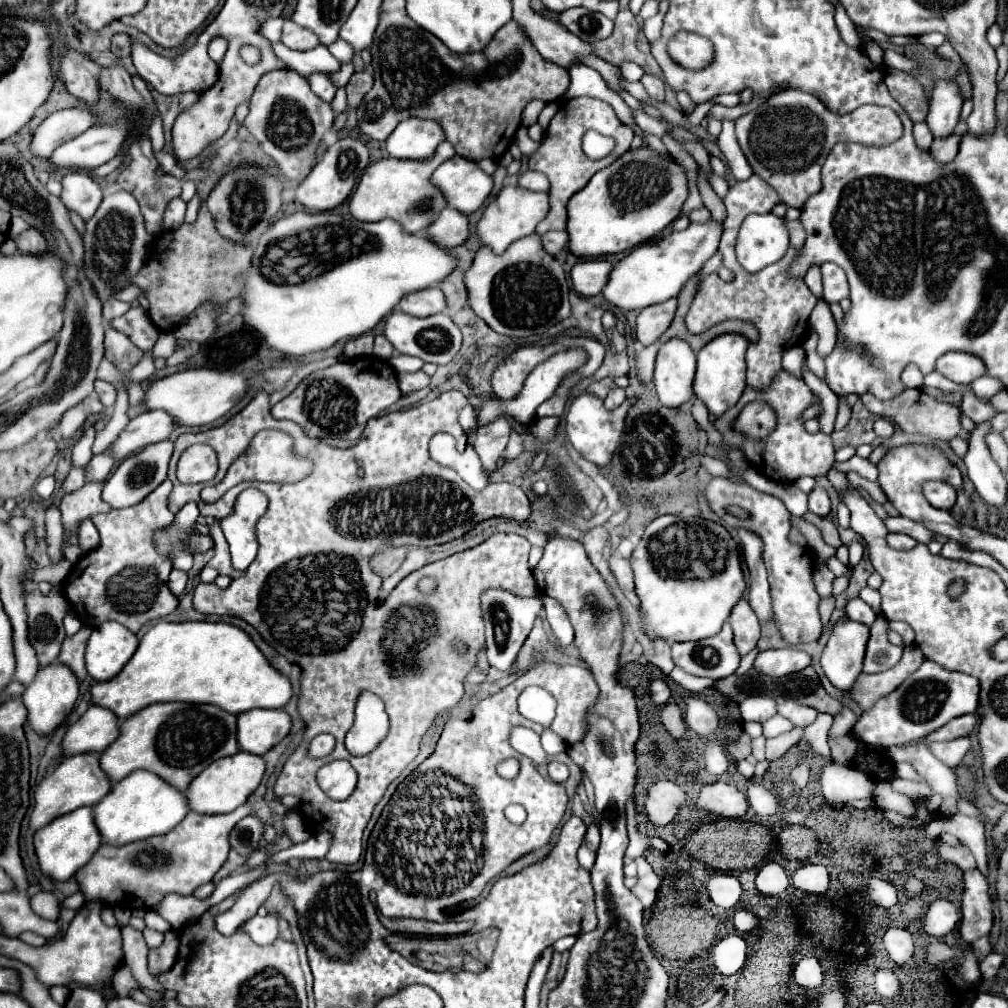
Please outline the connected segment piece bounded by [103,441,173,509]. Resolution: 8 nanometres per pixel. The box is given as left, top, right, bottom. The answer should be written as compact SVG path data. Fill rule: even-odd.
M163 441L163 443L149 445L147 449L141 449L139 453L127 457L115 469L115 473L107 479L105 489L103 489L103 501L107 501L113 509L131 507L131 505L137 505L139 501L143 501L157 485L161 485L165 481L171 455L173 455L173 441Z

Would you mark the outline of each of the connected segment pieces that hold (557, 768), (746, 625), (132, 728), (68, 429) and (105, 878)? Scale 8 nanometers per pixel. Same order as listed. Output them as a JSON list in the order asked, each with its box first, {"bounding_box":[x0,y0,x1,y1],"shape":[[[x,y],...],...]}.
[{"bounding_box":[549,761,569,783],"shape":[[[551,761],[551,763],[549,763],[549,777],[551,777],[553,781],[557,781],[557,783],[563,783],[563,781],[567,781],[567,777],[569,777],[569,767],[567,767],[565,763]]]},{"bounding_box":[729,599,761,655],"shape":[[[739,599],[739,603],[733,607],[733,611],[729,615],[729,623],[735,633],[735,647],[737,647],[739,655],[749,653],[757,645],[761,629],[759,629],[759,621],[757,621],[751,605],[745,599]]]},{"bounding_box":[99,703,239,791],"shape":[[[153,703],[121,723],[119,739],[99,757],[101,769],[107,773],[111,783],[125,779],[137,769],[145,769],[163,777],[179,791],[185,791],[191,779],[195,779],[207,765],[239,751],[235,721],[237,715],[231,715],[215,705]]]},{"bounding_box":[59,405,87,439],"shape":[[[83,405],[71,407],[71,409],[63,415],[63,419],[61,419],[61,423],[59,423],[61,437],[63,437],[63,439],[71,439],[71,437],[75,435],[75,431],[79,431],[79,429],[83,427],[85,421],[87,421],[87,415],[85,415],[85,411],[83,411]]]},{"bounding_box":[75,801,249,907],"shape":[[[249,801],[225,815],[199,815],[195,811],[189,811],[181,825],[177,825],[165,837],[149,837],[121,847],[103,843],[93,859],[83,865],[79,873],[75,873],[79,889],[83,891],[87,901],[99,899],[121,905],[137,897],[145,907],[157,905],[167,893],[191,895],[199,885],[209,883],[221,869],[229,853],[229,833],[235,823],[249,813]]]}]

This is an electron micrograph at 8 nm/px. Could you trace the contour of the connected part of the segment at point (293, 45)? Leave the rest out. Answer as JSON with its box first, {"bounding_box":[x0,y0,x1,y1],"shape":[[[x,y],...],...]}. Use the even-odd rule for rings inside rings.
{"bounding_box":[281,19,319,51],"shape":[[[285,19],[283,25],[283,35],[281,35],[281,43],[289,49],[297,49],[297,51],[309,51],[313,47],[319,45],[319,39],[315,37],[315,33],[301,29],[299,25],[295,25],[293,21]]]}

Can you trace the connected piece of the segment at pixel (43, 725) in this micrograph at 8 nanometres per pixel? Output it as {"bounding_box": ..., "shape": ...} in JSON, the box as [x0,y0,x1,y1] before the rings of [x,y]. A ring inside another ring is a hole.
{"bounding_box":[23,663,79,735],"shape":[[[53,663],[53,665],[47,665],[47,667],[41,667],[37,671],[37,677],[35,681],[25,689],[23,693],[23,705],[27,707],[29,711],[29,719],[27,723],[31,725],[31,729],[37,733],[37,735],[49,735],[53,733],[63,721],[65,717],[71,713],[75,701],[79,697],[79,681],[75,679],[75,675],[71,673],[71,669],[65,669],[63,665],[59,663]]]}

